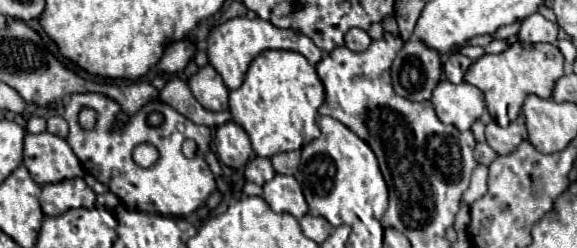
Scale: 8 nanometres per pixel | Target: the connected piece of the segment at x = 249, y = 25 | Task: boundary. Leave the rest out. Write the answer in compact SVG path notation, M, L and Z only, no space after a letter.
M232 18L220 26L216 26L210 36L206 38L206 52L210 58L210 64L218 70L218 74L222 76L224 84L228 86L228 90L236 90L240 88L244 76L250 66L250 62L264 50L292 50L302 54L310 64L318 64L322 58L322 50L304 34L296 34L292 30L282 30L272 26L270 22L262 20L262 18Z

